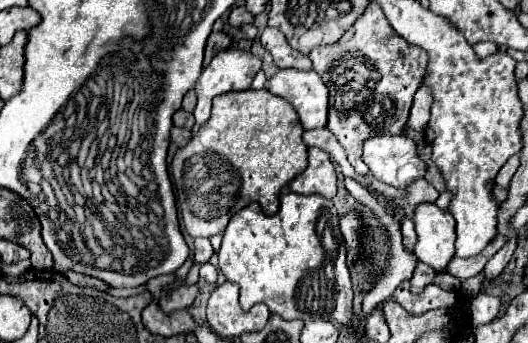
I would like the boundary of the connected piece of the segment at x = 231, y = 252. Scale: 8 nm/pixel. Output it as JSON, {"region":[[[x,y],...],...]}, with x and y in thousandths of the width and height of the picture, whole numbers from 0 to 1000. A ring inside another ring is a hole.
{"region":[[[534,560],[534,606],[519,630],[504,630],[489,589],[477,589],[436,636],[424,671],[420,723],[413,735],[420,799],[455,834],[455,892],[473,904],[481,886],[504,886],[515,915],[538,933],[629,933],[663,945],[667,927],[667,816],[655,776],[655,711],[644,676],[644,636],[629,595],[610,571],[568,571]]]}

